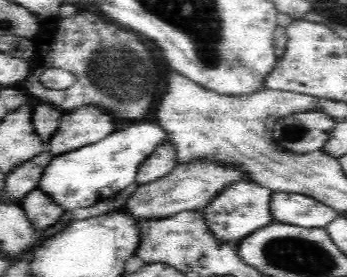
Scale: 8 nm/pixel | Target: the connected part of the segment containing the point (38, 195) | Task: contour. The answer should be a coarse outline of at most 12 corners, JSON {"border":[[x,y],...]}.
{"border":[[39,187],[19,205],[34,231],[60,221],[64,209]]}

